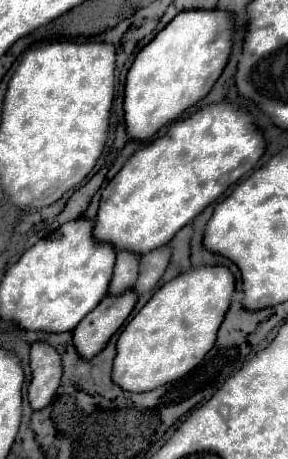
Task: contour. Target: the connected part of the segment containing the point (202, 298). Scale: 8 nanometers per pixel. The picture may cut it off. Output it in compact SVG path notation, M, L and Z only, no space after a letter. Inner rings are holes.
M198 266L160 286L120 334L112 380L124 390L148 392L188 374L214 346L234 290L228 266Z

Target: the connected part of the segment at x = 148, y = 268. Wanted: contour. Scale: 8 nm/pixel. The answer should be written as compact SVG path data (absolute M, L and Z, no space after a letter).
M160 246L160 248L142 256L140 276L138 276L138 282L134 286L138 294L144 294L144 292L148 292L150 288L154 288L158 284L160 276L164 274L164 270L170 262L170 256L172 256L172 250L168 246Z

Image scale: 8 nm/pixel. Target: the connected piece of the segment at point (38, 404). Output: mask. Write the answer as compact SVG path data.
M46 342L32 344L30 350L30 368L32 368L32 382L28 386L30 406L40 410L48 406L60 386L62 378L62 356L56 348Z

